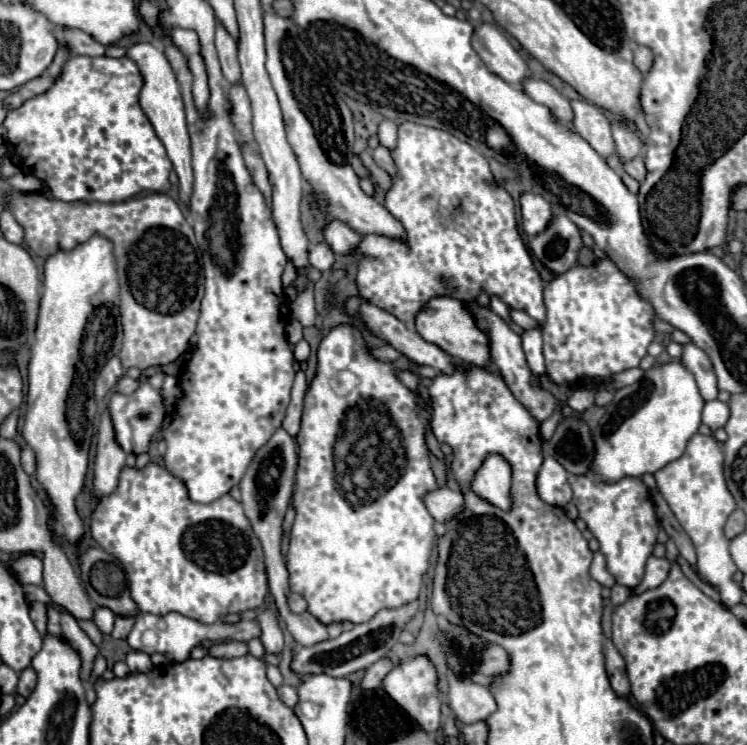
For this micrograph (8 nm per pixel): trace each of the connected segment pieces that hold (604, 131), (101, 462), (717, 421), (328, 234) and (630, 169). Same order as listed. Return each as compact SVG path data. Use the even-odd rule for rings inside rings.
M573 100L571 102L575 118L573 118L573 128L577 134L581 134L593 150L607 158L615 152L615 144L611 138L611 124L605 118L603 110L591 102L585 100Z
M109 412L103 414L99 424L99 442L95 458L95 494L97 498L111 494L117 488L121 468L125 466L127 454L115 444L115 430L111 428Z
M711 400L703 408L703 424L707 424L711 430L723 428L723 424L727 424L727 416L729 416L729 406L721 400Z
M327 216L323 236L325 236L325 242L333 248L335 254L351 254L363 238L361 234L351 230L347 224L343 224L343 222L339 222L331 216Z
M643 154L637 156L637 158L631 160L631 162L623 162L623 168L625 168L627 174L631 174L631 176L633 176L635 180L639 180L639 182L643 182L645 176L647 176L647 170L645 170L645 164L643 164Z

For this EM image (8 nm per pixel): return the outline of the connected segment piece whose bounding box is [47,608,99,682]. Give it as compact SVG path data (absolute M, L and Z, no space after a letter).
M49 608L47 632L51 632L53 636L63 636L63 640L67 640L67 644L71 644L79 652L79 656L83 660L83 682L87 682L91 676L91 668L95 664L95 658L99 654L99 648L79 628L77 620L71 614L57 612L55 608Z

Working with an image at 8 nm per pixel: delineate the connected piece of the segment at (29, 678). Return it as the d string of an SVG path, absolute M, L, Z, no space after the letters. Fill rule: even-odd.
M25 668L25 670L21 672L21 678L19 678L17 694L21 694L21 696L25 696L25 698L27 698L27 696L33 692L35 684L37 684L37 676L35 676L35 670L33 670L33 668Z

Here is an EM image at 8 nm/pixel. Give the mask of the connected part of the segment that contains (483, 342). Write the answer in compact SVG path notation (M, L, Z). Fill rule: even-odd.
M437 296L431 298L425 308L417 314L415 320L417 332L431 344L437 344L439 348L443 348L449 356L453 356L455 360L461 362L469 362L469 364L477 364L481 368L489 368L491 366L491 354L489 354L489 344L487 344L487 332L483 332L477 324L475 324L475 316L471 312L471 308L467 308L465 302L455 300L455 298L447 298L447 296Z

